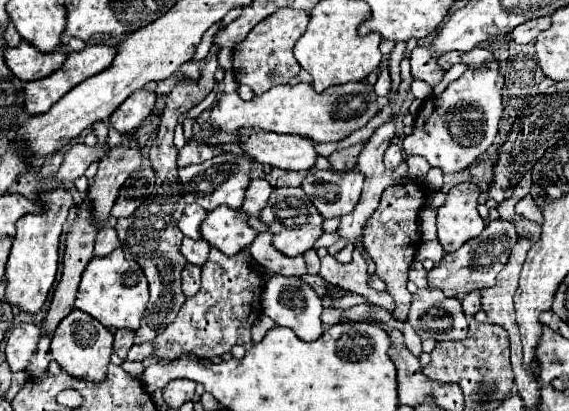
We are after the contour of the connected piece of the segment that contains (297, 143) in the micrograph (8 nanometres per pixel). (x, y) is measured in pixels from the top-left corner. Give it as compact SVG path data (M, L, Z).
M241 130L241 150L259 164L269 164L281 170L309 170L315 164L317 152L313 142L301 136L273 134L263 130Z

